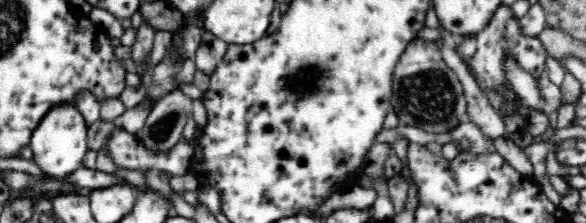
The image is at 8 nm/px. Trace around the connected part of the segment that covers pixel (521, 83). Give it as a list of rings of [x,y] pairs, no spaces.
[[[515,60],[506,61],[506,76],[514,93],[517,94],[525,104],[541,112],[547,111],[548,105],[542,91],[538,86],[536,78],[521,70]]]

